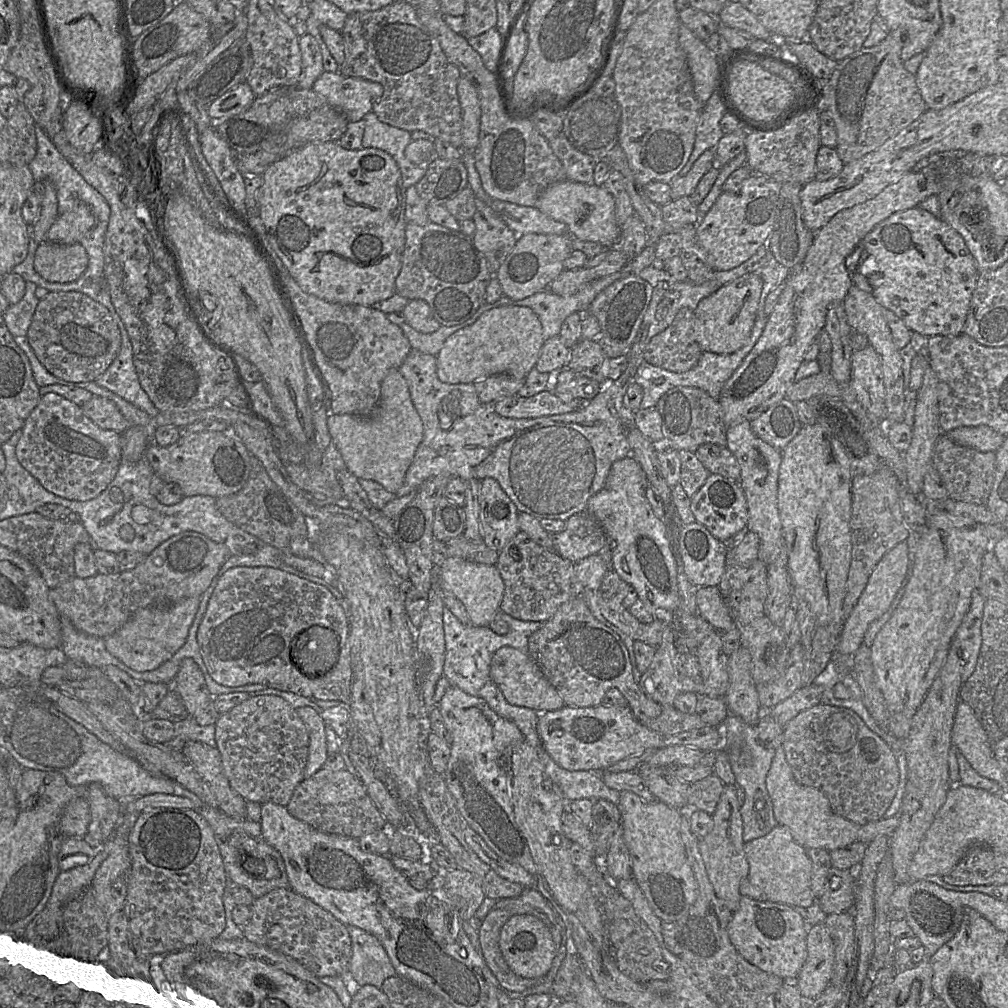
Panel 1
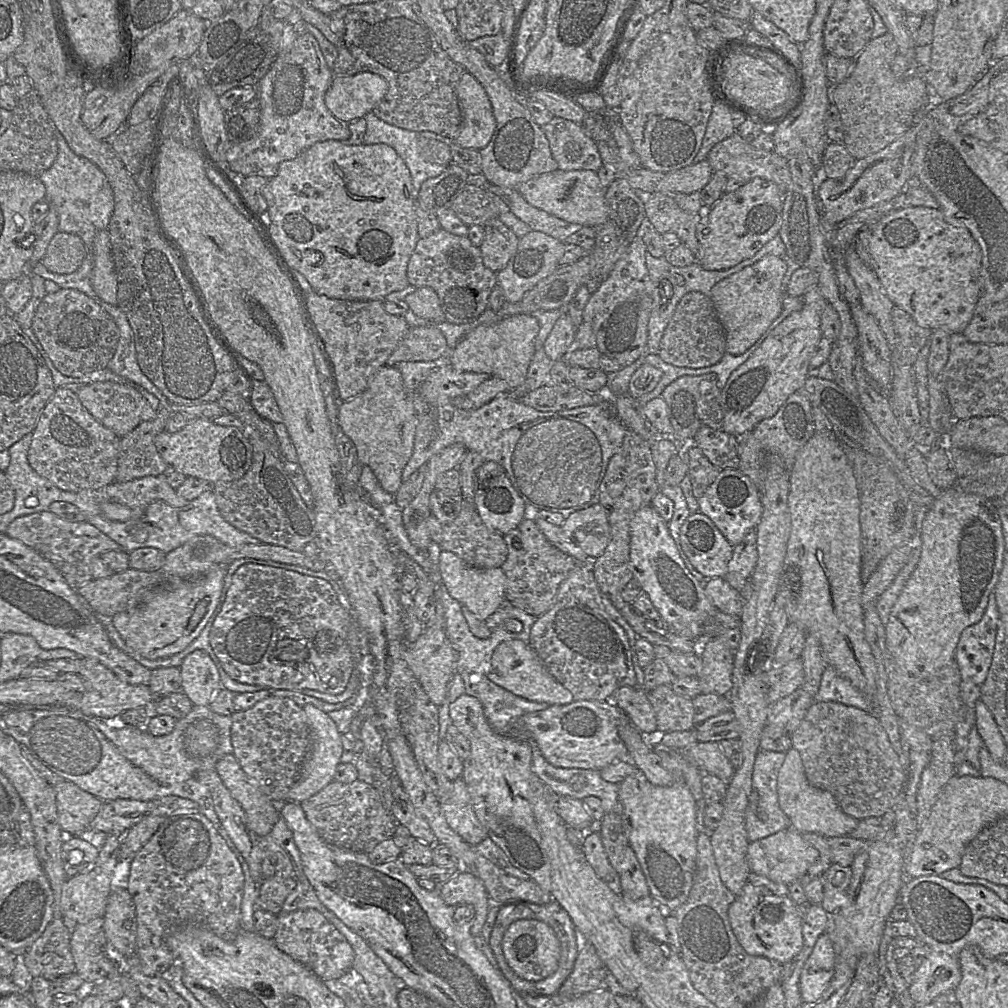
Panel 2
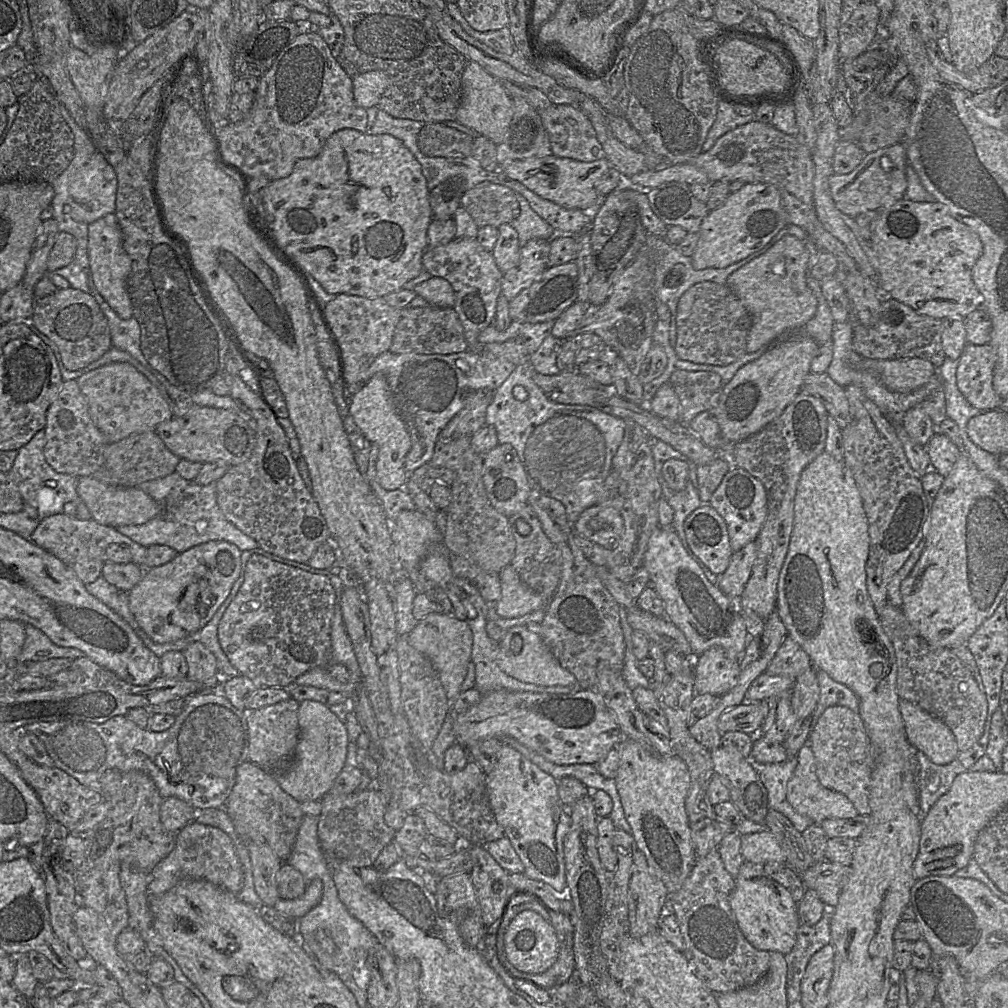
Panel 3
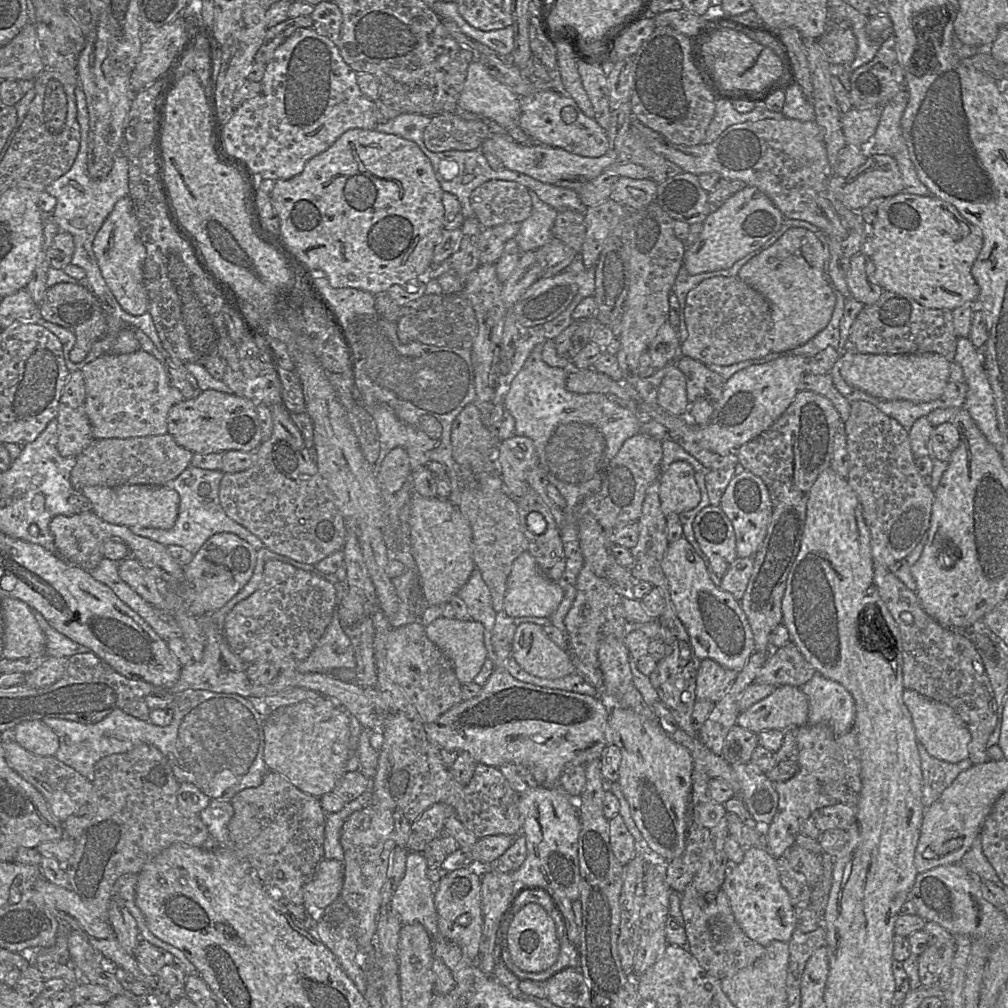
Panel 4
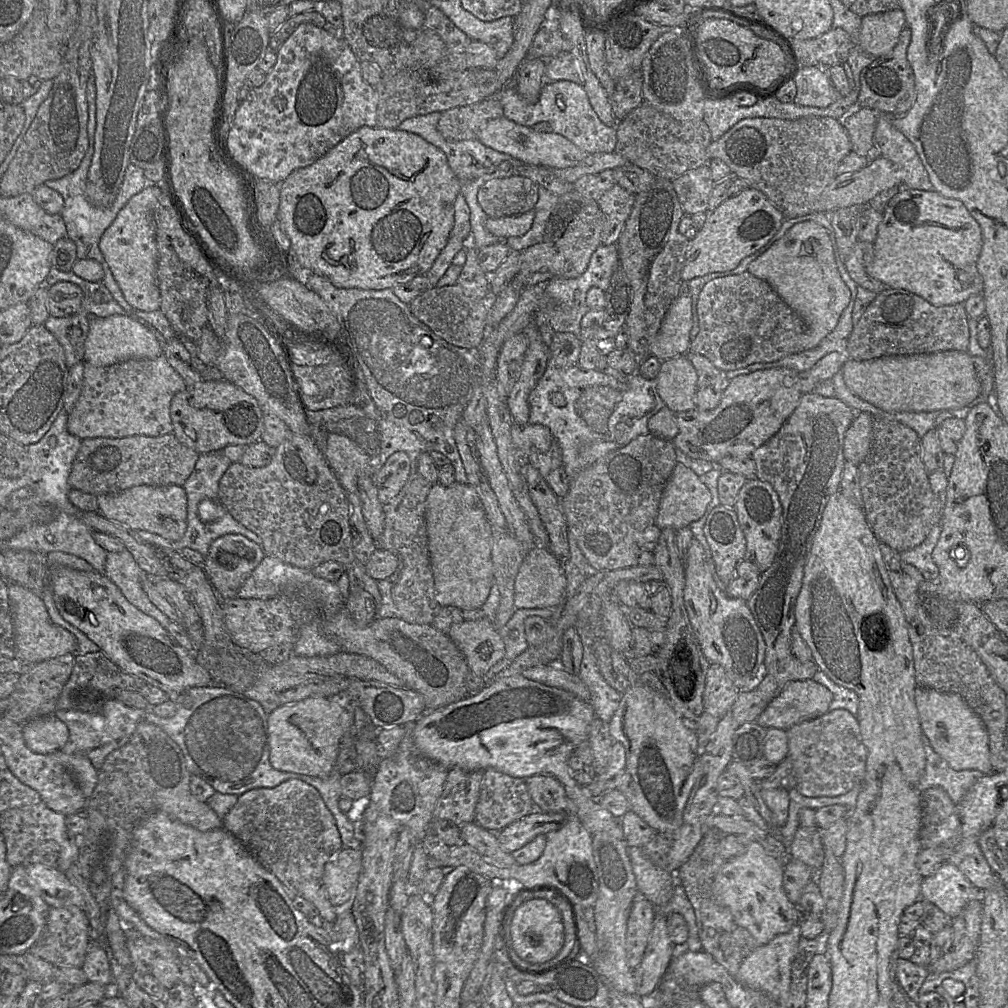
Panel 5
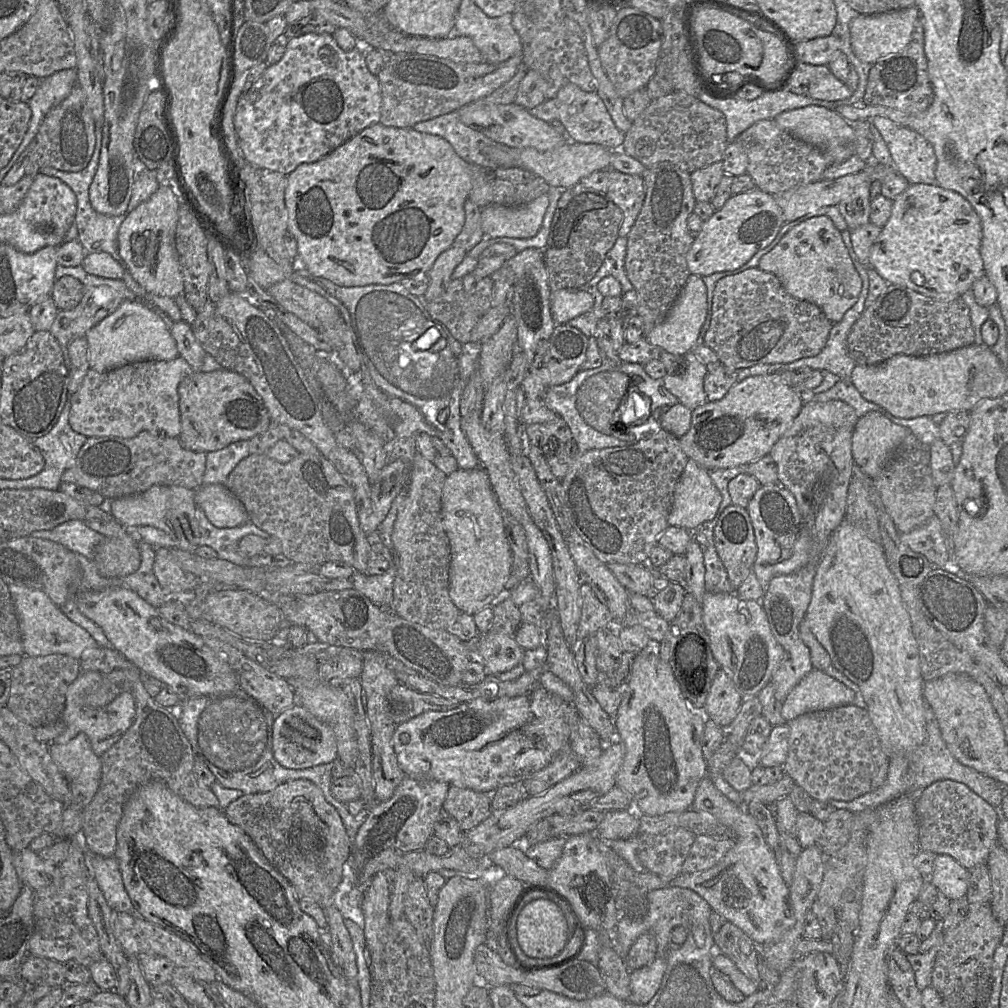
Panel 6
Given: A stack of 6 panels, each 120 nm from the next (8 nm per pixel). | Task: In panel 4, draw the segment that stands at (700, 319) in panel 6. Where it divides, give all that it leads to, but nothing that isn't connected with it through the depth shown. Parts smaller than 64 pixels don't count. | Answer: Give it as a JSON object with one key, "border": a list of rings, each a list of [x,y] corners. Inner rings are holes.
{"border":[[[666,321],[648,348],[653,368],[657,371],[674,362],[680,355],[680,345],[676,329]]]}

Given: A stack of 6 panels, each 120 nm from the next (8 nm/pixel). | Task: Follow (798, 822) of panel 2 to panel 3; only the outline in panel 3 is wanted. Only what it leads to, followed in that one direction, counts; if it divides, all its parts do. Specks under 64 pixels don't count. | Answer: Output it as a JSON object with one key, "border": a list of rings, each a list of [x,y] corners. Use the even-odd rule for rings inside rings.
{"border":[[[809,744],[802,746],[796,757],[797,766],[786,789],[787,800],[796,812],[809,817],[813,823],[817,824],[825,819],[848,819],[859,815],[852,802],[844,794],[826,788],[820,783],[816,775],[815,757]]]}

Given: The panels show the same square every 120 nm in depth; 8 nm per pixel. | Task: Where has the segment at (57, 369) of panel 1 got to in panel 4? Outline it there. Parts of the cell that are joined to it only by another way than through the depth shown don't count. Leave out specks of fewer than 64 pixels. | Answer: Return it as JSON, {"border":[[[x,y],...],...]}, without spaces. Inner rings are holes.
{"border":[[[59,283],[48,288],[39,304],[39,314],[43,320],[74,333],[76,343],[69,353],[69,359],[73,363],[84,360],[92,345],[101,339],[107,331],[106,313],[95,295],[84,285]]]}

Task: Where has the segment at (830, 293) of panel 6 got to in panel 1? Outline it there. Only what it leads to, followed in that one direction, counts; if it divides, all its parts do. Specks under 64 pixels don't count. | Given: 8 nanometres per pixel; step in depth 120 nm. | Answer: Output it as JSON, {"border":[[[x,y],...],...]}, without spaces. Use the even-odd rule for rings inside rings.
{"border":[[[756,273],[731,281],[702,299],[693,310],[695,339],[702,352],[731,354],[748,341],[757,318],[763,281]]]}

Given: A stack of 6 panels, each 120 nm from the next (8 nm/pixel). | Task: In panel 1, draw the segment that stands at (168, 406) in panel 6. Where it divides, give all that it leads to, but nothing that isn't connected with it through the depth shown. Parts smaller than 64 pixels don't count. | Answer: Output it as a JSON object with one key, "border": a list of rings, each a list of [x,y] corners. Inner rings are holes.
{"border":[[[93,395],[81,409],[101,429],[123,433],[130,427],[115,403],[107,398]]]}

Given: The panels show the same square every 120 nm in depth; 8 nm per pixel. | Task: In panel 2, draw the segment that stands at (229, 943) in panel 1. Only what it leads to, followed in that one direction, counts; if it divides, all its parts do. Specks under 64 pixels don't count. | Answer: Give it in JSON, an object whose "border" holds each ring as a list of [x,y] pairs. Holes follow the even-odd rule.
{"border":[[[220,826],[217,828],[221,837],[237,857],[244,874],[244,887],[240,906],[240,931],[252,932],[254,931],[253,913],[255,911],[255,902],[258,896],[257,884],[251,877],[249,865],[246,859],[240,853],[227,832]]]}

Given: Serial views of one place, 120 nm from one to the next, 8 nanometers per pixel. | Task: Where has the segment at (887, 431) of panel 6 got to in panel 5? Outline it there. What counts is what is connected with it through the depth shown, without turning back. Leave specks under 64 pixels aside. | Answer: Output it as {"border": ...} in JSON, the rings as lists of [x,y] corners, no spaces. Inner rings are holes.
{"border":[[[857,412],[844,437],[846,461],[858,466],[868,455],[873,441],[874,417],[868,412]]]}

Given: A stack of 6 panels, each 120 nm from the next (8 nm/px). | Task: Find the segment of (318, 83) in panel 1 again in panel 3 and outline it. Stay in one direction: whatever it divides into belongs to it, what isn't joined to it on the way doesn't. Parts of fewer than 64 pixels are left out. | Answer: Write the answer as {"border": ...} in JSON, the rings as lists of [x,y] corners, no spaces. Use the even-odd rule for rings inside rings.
{"border":[[[369,71],[352,78],[356,105],[364,109],[377,106],[388,87],[388,77],[382,71]]]}

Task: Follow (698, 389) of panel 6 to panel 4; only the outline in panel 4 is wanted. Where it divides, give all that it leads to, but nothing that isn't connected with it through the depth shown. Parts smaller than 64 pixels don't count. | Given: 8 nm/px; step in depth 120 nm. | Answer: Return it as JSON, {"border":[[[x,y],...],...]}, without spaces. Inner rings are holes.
{"border":[[[674,362],[666,366],[666,373],[657,392],[657,405],[675,416],[687,414],[690,403],[686,393],[686,379]]]}

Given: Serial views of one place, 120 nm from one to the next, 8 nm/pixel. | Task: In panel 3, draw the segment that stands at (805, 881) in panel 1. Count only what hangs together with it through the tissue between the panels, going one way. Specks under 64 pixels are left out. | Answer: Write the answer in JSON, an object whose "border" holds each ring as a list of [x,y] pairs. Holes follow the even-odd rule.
{"border":[[[770,830],[741,835],[741,852],[745,861],[755,864],[786,863],[783,849]]]}

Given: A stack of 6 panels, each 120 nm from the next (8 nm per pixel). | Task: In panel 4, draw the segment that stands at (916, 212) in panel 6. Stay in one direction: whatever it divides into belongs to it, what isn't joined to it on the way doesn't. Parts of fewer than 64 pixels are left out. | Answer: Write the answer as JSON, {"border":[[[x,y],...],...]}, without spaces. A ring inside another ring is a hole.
{"border":[[[902,192],[886,198],[879,207],[860,253],[865,253],[874,263],[872,281],[885,291],[907,295],[926,308],[954,310],[964,304],[976,306],[979,286],[971,274],[971,268],[982,246],[980,228],[961,216],[953,205],[933,195],[919,196]]]}

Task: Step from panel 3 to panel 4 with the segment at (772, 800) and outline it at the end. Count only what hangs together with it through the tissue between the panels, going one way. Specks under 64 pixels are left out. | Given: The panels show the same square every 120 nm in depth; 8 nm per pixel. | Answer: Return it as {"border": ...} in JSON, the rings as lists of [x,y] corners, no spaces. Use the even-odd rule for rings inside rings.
{"border":[[[799,768],[796,774],[786,781],[772,782],[779,800],[777,811],[769,824],[766,836],[766,849],[775,857],[785,856],[789,848],[795,844],[795,838],[800,833],[803,822],[823,807],[836,804],[837,801],[822,793],[820,782],[807,770]]]}

